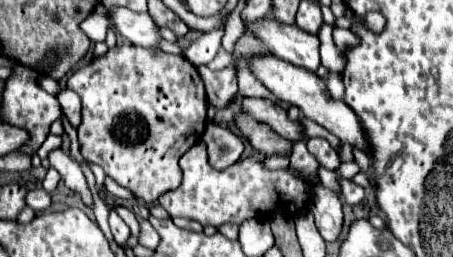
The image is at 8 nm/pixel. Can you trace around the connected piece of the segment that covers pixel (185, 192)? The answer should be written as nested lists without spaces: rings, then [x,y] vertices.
[[[198,140],[188,152],[186,152],[179,160],[180,168],[182,168],[182,184],[176,190],[170,190],[166,194],[162,194],[158,198],[158,204],[174,218],[174,216],[182,216],[188,220],[196,220],[202,226],[222,226],[226,222],[232,224],[242,224],[248,218],[256,218],[256,216],[268,216],[268,214],[296,214],[298,210],[302,210],[308,200],[310,200],[310,182],[304,180],[296,170],[286,168],[286,170],[266,170],[260,160],[256,158],[244,158],[238,160],[234,166],[226,168],[226,170],[214,170],[208,160],[206,160],[206,144],[204,140]]]

